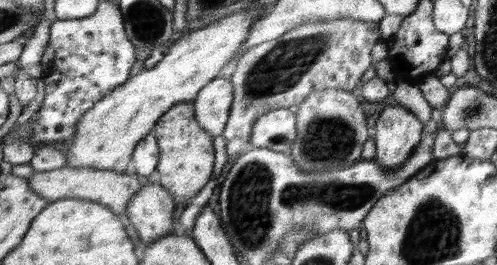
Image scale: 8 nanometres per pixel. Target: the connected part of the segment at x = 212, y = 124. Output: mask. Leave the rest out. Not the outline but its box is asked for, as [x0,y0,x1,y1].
[193,74,233,137]

